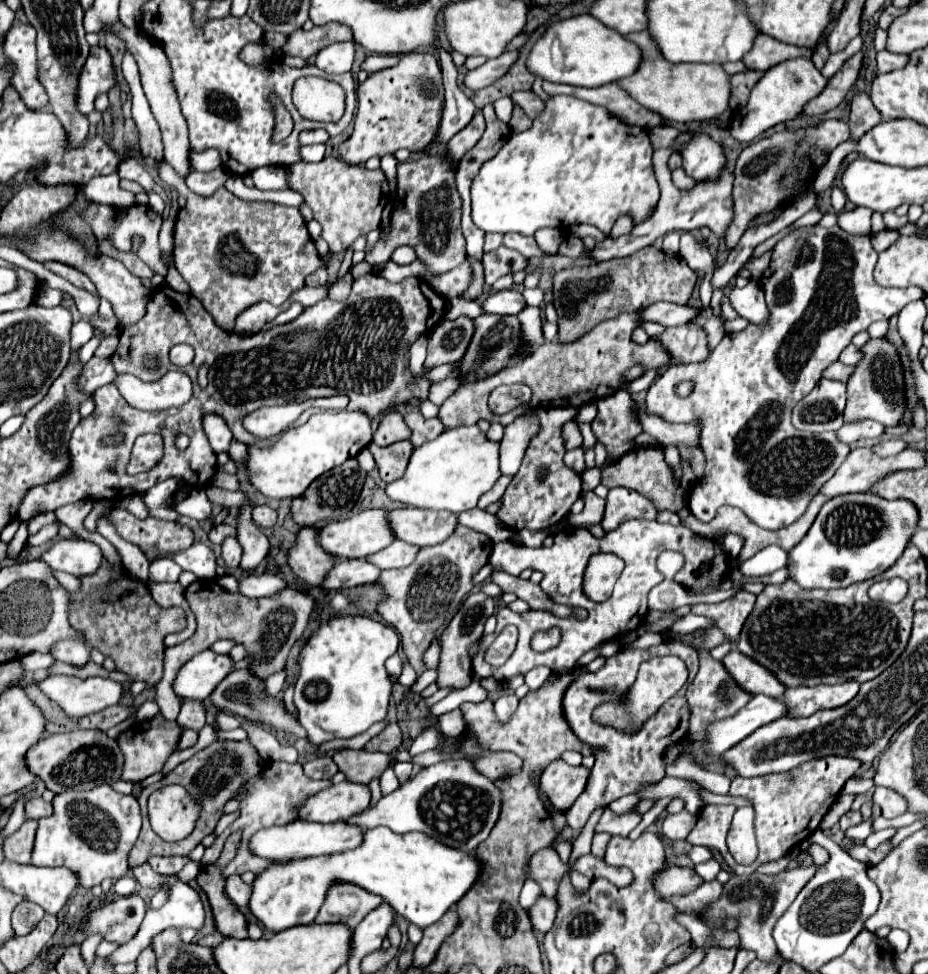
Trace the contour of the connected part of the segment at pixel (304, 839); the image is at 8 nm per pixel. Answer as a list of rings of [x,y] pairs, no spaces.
[[[296,820],[292,824],[284,826],[272,826],[256,832],[250,842],[250,850],[262,858],[268,860],[298,860],[298,858],[312,858],[312,856],[326,856],[326,854],[338,854],[352,848],[358,848],[362,844],[362,826],[358,824],[346,824],[346,822],[306,822]]]

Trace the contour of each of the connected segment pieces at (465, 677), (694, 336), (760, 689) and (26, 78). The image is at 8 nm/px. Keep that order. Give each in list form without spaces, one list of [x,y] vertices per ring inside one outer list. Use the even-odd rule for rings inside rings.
[[[482,592],[470,594],[462,608],[456,612],[452,622],[442,634],[442,654],[440,654],[440,664],[438,664],[438,684],[440,688],[444,686],[454,686],[454,688],[464,688],[472,682],[472,668],[470,668],[470,658],[468,658],[468,646],[480,638],[484,630],[484,622],[488,616],[494,614],[494,600]]]
[[[686,322],[682,326],[666,328],[662,334],[656,334],[654,340],[658,340],[662,346],[668,348],[668,352],[674,358],[680,358],[684,364],[688,362],[702,362],[706,360],[710,348],[704,328],[698,322]]]
[[[732,650],[722,660],[722,664],[728,668],[732,678],[750,694],[766,694],[780,698],[786,690],[782,688],[782,684],[778,684],[778,680],[774,680],[774,676],[770,676],[770,672],[762,668],[762,664],[754,664],[750,656],[742,656],[742,652],[738,650]]]
[[[30,24],[12,26],[6,34],[4,56],[12,68],[8,86],[12,86],[30,110],[44,110],[48,96],[36,78],[36,32]]]

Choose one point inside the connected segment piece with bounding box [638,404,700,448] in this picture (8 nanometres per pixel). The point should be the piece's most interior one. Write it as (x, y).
(676, 434)

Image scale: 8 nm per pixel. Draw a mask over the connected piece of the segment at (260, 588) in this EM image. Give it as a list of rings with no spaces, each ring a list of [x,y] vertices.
[[[248,576],[242,580],[242,594],[248,598],[262,598],[262,596],[274,596],[282,588],[286,588],[286,582],[280,576]]]

